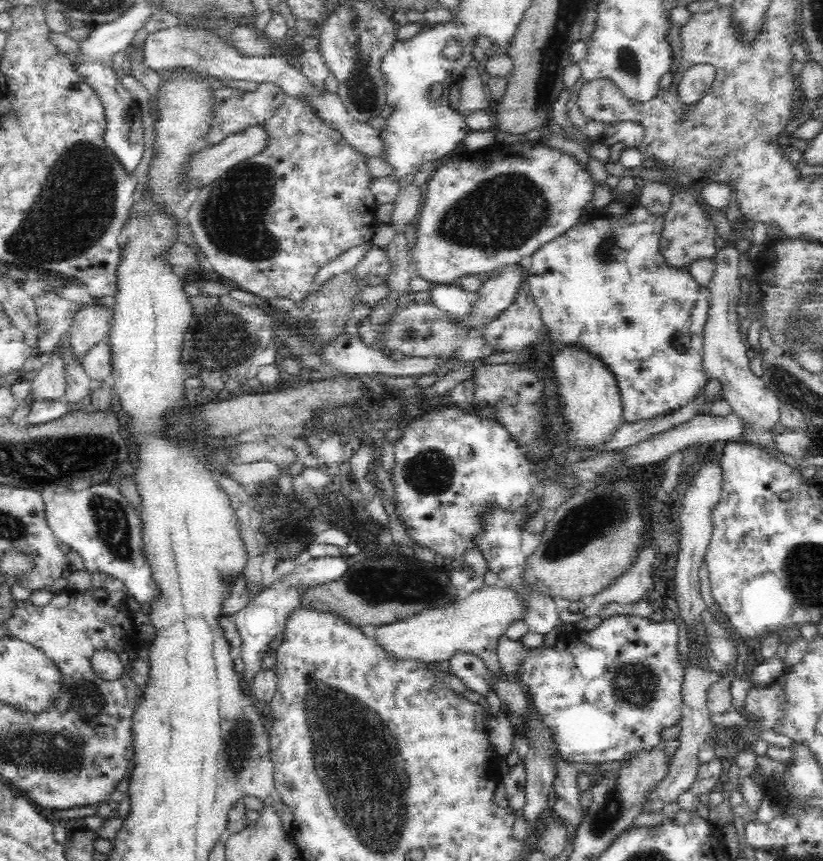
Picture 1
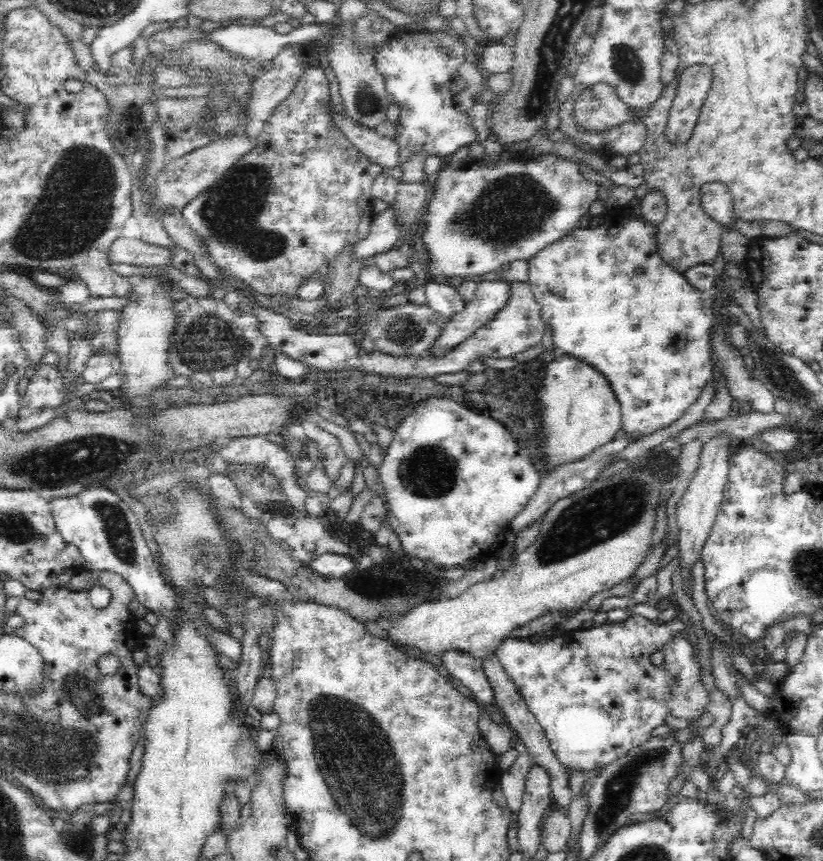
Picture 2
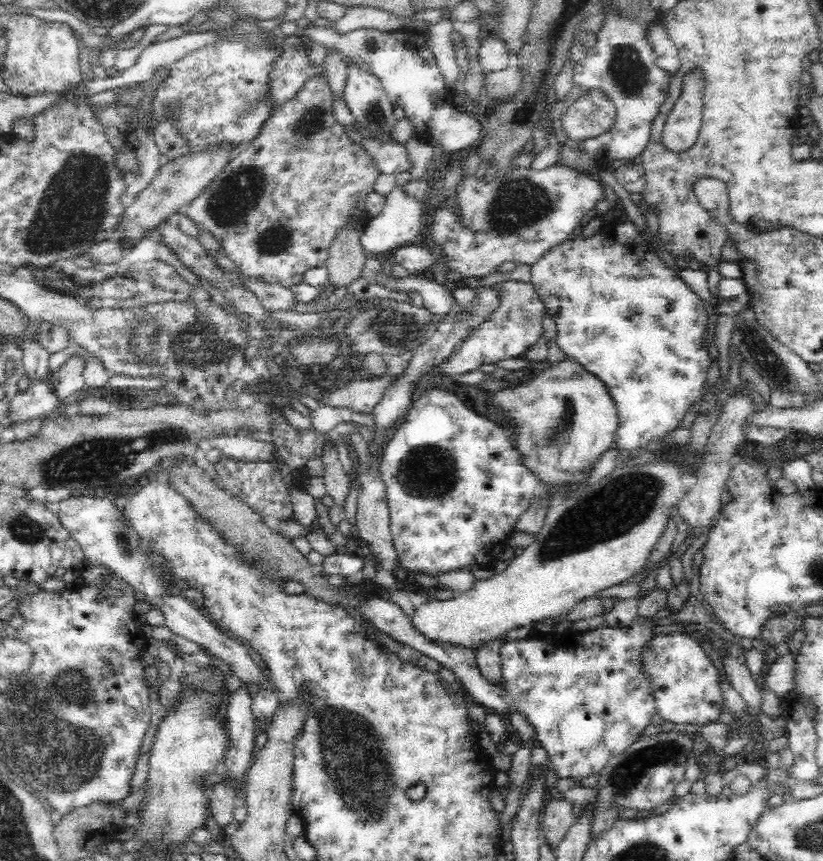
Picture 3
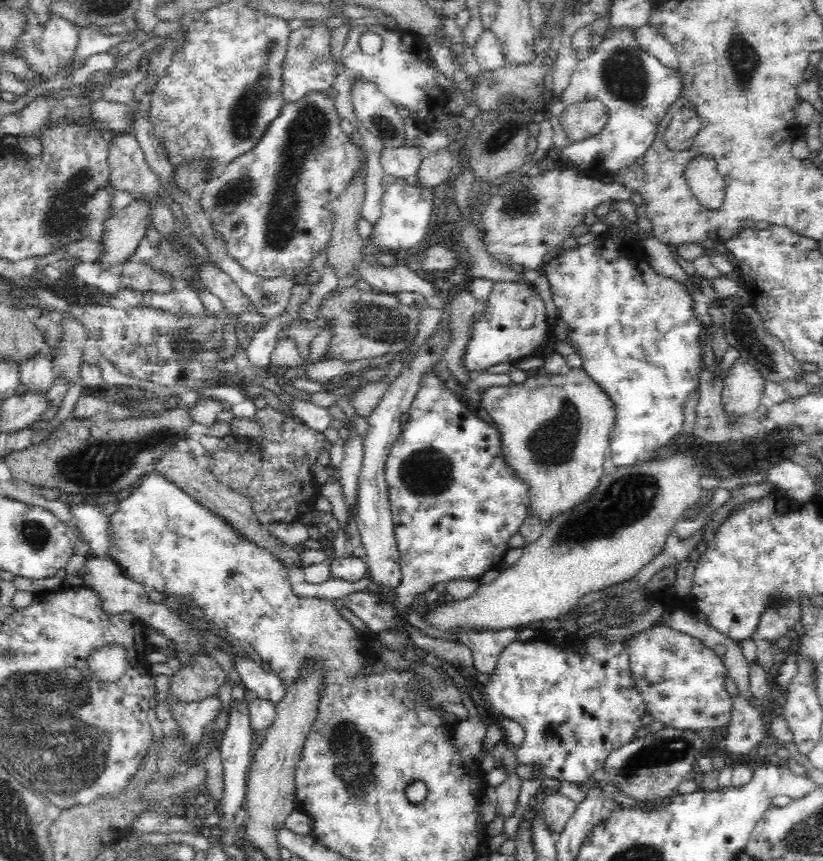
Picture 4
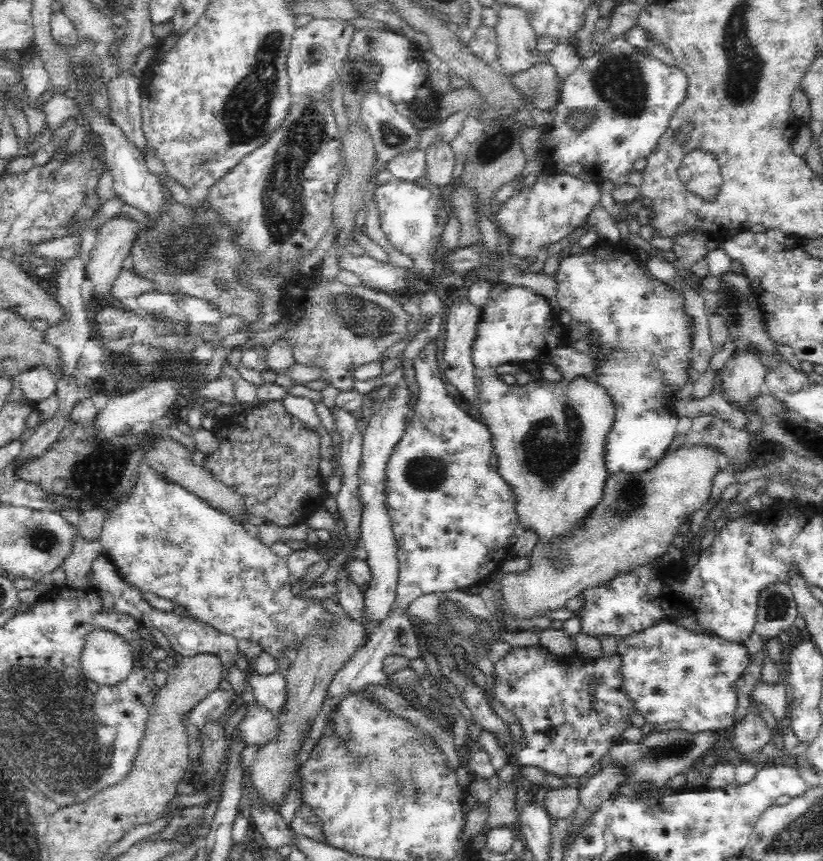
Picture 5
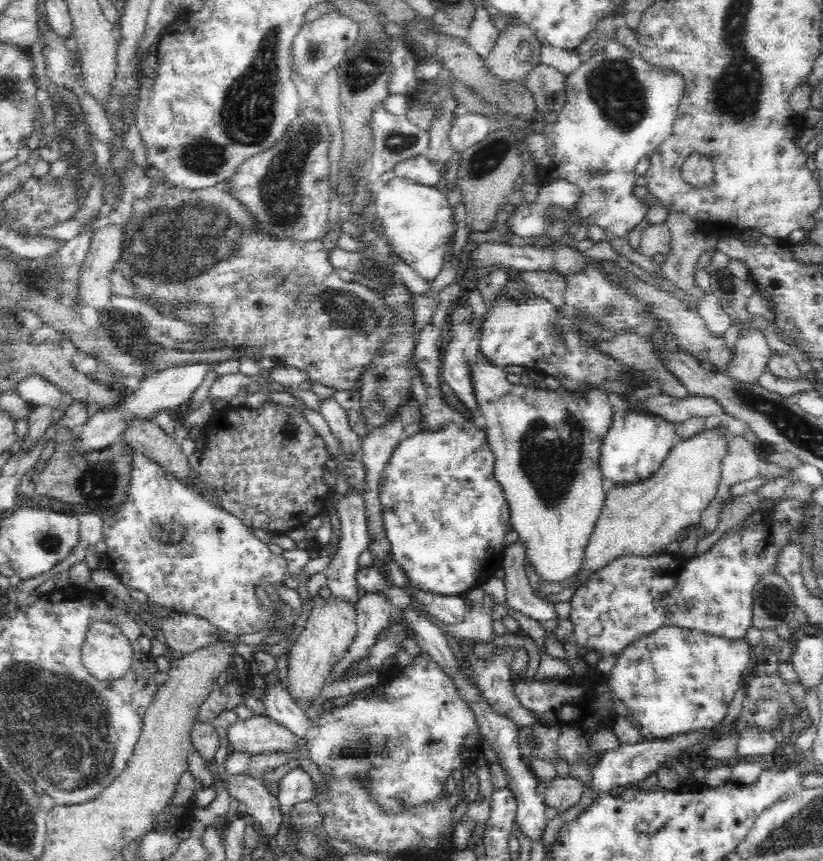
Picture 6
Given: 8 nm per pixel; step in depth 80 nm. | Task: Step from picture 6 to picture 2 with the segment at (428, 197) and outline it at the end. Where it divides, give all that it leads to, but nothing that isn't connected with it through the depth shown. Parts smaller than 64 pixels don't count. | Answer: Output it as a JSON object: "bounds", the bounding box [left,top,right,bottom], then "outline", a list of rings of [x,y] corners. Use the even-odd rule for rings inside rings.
{"bounds":[352,203,398,259],"outline":[[[393,203],[371,220],[370,234],[352,246],[354,259],[365,259],[378,252],[392,249],[398,239],[397,220],[394,220]]]}

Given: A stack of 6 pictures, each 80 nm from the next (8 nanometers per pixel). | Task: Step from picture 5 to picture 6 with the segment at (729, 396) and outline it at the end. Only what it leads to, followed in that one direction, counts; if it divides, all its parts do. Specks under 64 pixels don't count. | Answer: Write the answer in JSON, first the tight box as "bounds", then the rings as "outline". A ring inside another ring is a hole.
{"bounds":[721,329,771,388],"outline":[[[752,329],[749,333],[738,339],[735,344],[736,354],[721,370],[730,379],[746,385],[746,388],[759,384],[759,378],[771,358],[771,350],[763,333],[758,329]]]}

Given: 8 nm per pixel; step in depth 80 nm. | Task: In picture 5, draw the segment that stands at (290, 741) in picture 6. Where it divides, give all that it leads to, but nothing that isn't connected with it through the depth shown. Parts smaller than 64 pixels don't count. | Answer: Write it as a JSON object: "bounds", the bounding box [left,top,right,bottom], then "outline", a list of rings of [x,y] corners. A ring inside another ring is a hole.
{"bounds":[237,700,278,747],"outline":[[[256,700],[247,707],[247,714],[237,726],[239,736],[243,738],[246,746],[257,744],[263,747],[270,740],[278,736],[278,721],[276,715],[257,703]]]}

